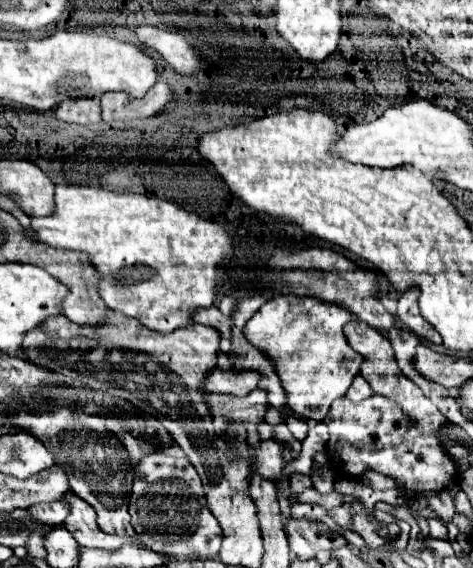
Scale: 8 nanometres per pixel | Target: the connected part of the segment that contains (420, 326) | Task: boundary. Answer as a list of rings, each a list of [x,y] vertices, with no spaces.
[[[409,288],[401,294],[399,298],[399,306],[397,306],[397,318],[413,332],[417,334],[421,340],[427,340],[431,344],[441,344],[441,336],[437,334],[437,330],[425,322],[425,318],[419,312],[417,306],[417,298],[419,298],[419,290],[417,288]]]

